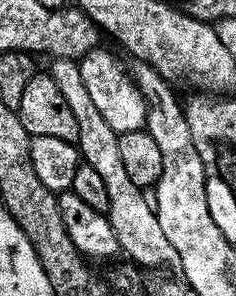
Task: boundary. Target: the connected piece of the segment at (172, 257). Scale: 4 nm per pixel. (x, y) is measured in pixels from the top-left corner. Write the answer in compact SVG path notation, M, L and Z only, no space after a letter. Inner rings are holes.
M57 58L49 61L48 75L60 86L60 94L64 94L64 100L68 106L72 106L72 112L76 114L78 123L78 138L76 147L81 159L100 173L104 178L104 187L108 190L108 215L112 230L116 230L119 249L127 252L138 264L146 268L158 268L163 264L166 268L174 268L178 262L176 250L172 250L172 242L160 227L157 211L148 199L147 193L128 178L128 170L124 170L124 161L120 159L119 133L104 122L100 110L96 110L88 90L84 86L84 78L80 78L80 63L77 60L60 60Z

